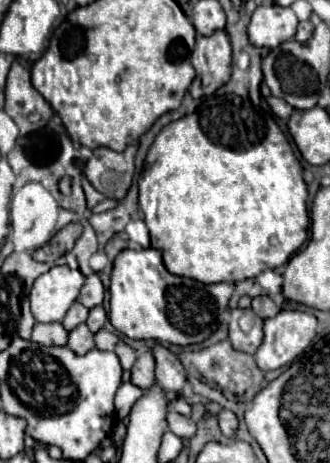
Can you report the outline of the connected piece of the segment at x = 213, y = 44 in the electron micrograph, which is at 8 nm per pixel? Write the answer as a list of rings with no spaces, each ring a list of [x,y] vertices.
[[[215,31],[211,37],[197,37],[197,45],[193,49],[193,67],[207,95],[229,81],[231,41],[227,31]]]

